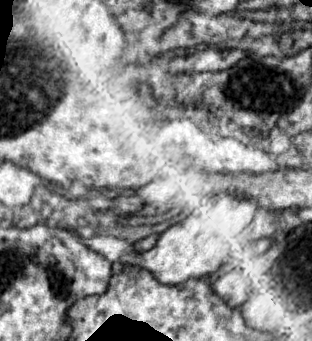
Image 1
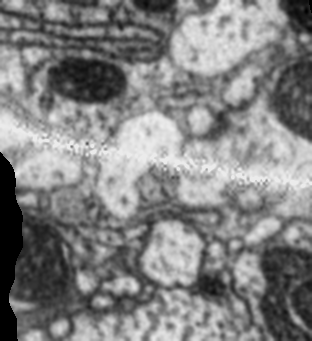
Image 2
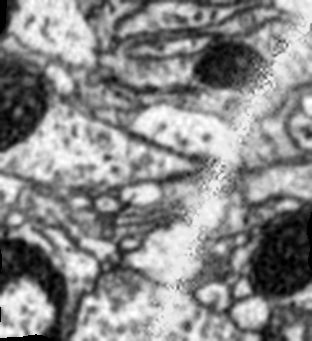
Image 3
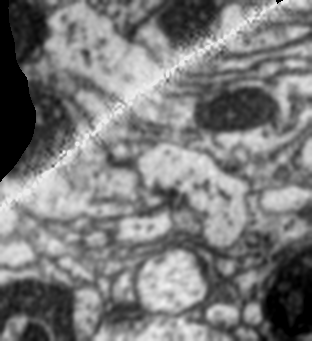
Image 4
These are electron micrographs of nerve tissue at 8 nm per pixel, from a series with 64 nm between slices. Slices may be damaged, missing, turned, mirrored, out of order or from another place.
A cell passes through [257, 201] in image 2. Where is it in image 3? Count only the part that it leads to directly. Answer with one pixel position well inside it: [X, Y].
[108, 204]

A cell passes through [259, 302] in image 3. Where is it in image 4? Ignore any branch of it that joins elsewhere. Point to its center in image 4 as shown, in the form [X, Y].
[245, 335]

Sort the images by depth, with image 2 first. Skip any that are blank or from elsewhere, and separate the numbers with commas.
2, 4, 3, 1

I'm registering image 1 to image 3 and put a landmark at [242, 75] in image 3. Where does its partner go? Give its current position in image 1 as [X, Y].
[268, 101]

